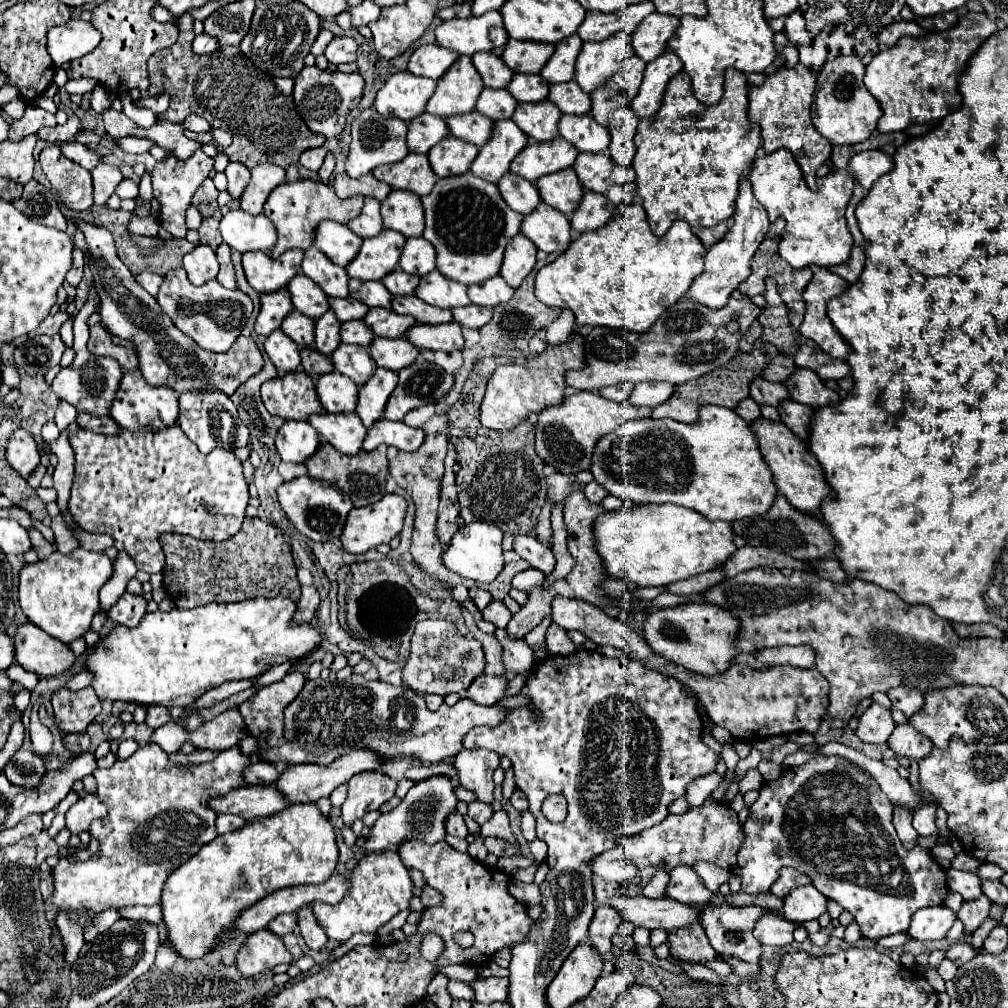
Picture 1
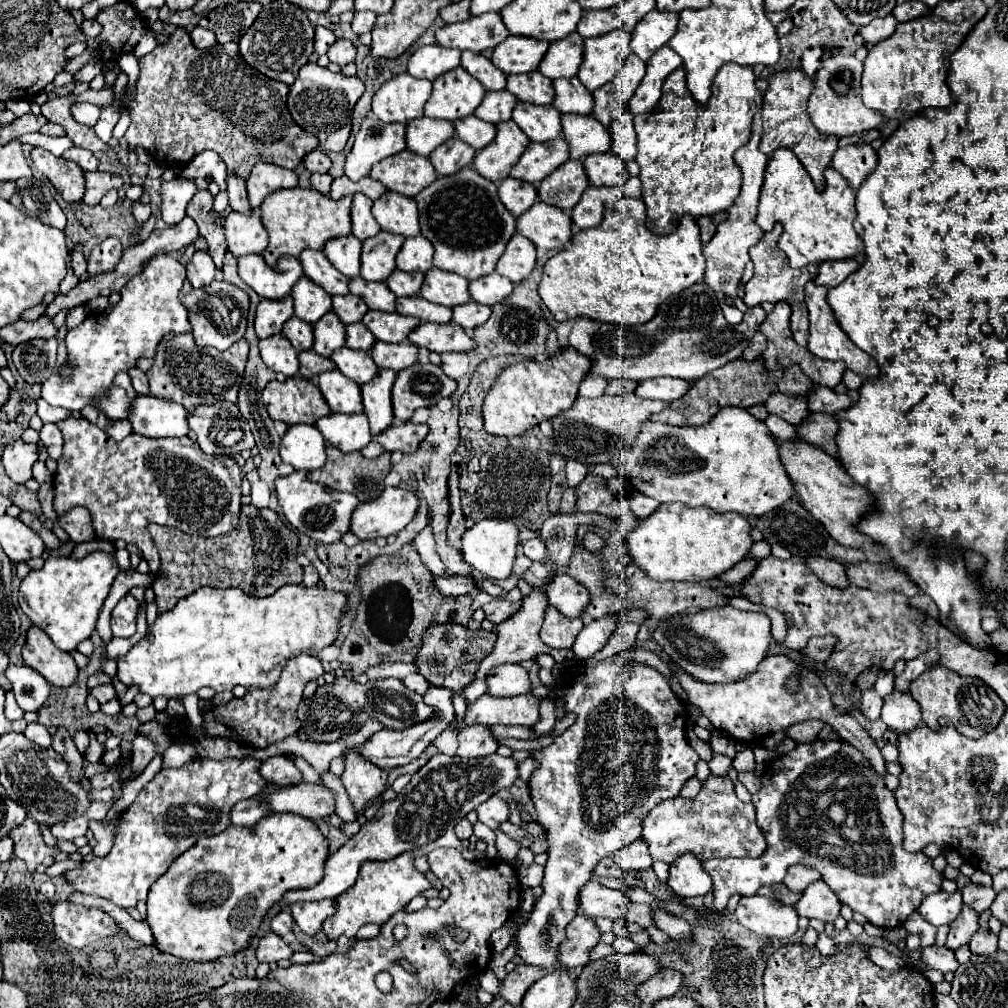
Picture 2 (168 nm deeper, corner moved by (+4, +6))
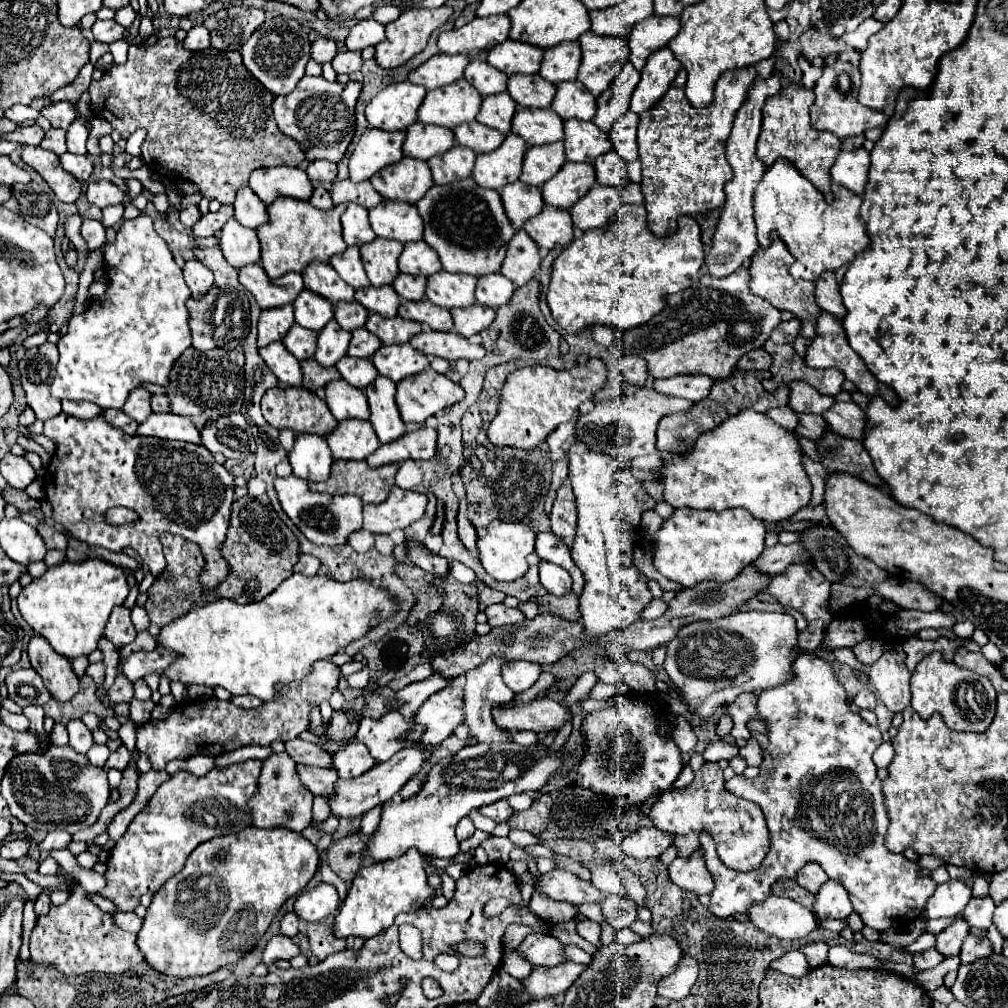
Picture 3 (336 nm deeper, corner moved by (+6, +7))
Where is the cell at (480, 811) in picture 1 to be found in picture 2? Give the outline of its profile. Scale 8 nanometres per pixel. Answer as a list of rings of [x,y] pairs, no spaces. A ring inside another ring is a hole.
[[[494,794],[488,802],[482,802],[478,808],[476,808],[476,814],[478,814],[478,820],[482,822],[482,824],[486,824],[488,828],[492,828],[492,830],[496,830],[504,820],[508,820],[508,806],[506,806],[506,802],[498,796],[498,794]]]

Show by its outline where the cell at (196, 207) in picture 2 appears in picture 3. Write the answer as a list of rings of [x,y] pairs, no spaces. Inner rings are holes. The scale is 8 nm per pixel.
[[[190,205],[188,209],[184,209],[184,211],[180,213],[180,221],[182,221],[184,227],[188,227],[188,229],[190,229],[198,219],[200,219],[200,211],[198,211],[196,205]]]

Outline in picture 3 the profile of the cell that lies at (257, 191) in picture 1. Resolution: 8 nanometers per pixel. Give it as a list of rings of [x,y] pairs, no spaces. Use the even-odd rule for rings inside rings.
[[[266,167],[256,169],[250,175],[252,191],[266,203],[274,203],[278,197],[292,197],[298,201],[308,201],[312,197],[312,181],[304,169],[298,167]]]

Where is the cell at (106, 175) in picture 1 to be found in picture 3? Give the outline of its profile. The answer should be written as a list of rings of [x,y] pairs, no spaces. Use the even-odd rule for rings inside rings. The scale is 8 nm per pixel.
[[[94,181],[88,185],[88,191],[86,191],[86,197],[88,197],[88,203],[104,209],[108,205],[118,205],[118,203],[124,203],[124,193],[112,183],[112,181]]]

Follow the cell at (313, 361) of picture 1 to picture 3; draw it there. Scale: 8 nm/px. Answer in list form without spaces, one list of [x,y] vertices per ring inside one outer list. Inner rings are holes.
[[[314,359],[302,361],[302,373],[304,373],[304,387],[314,393],[322,393],[324,385],[328,385],[334,379],[342,379],[334,367],[322,367]]]

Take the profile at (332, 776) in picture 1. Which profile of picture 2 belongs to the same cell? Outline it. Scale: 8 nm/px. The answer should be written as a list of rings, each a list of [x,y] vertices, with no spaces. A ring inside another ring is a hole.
[[[430,686],[428,692],[424,694],[424,698],[426,698],[426,702],[430,702],[432,708],[436,708],[436,714],[434,714],[428,722],[422,722],[422,724],[418,724],[418,726],[412,726],[412,728],[408,728],[408,730],[400,730],[400,732],[380,730],[380,734],[372,734],[372,738],[368,738],[368,742],[366,742],[364,746],[354,746],[352,750],[344,750],[342,758],[346,758],[348,752],[356,752],[356,754],[364,756],[366,760],[370,760],[372,764],[376,764],[376,766],[382,768],[382,770],[392,770],[392,768],[396,768],[396,766],[404,766],[404,764],[416,760],[416,758],[424,752],[424,748],[426,748],[438,734],[442,734],[442,732],[448,728],[448,724],[450,724],[450,720],[452,720],[452,716],[454,716],[454,706],[452,706],[450,696],[452,696],[452,690]]]

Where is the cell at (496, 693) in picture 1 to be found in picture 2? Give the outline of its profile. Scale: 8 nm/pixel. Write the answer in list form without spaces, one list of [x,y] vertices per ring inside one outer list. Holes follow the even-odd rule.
[[[504,664],[488,672],[486,686],[492,696],[518,696],[530,690],[530,680],[520,664]]]

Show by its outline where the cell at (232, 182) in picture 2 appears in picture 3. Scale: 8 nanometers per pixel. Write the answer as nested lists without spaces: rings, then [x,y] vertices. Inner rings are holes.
[[[250,187],[238,189],[236,201],[234,201],[234,209],[236,209],[234,215],[236,215],[238,223],[242,223],[244,227],[258,229],[260,225],[268,223],[266,205],[262,205],[260,197]]]

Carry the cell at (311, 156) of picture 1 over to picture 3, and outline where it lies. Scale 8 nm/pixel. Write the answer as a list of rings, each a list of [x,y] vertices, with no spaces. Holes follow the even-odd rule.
[[[314,161],[314,163],[308,165],[306,173],[308,173],[308,177],[312,181],[318,181],[318,183],[334,183],[338,169],[336,169],[336,163],[332,163],[332,161]]]

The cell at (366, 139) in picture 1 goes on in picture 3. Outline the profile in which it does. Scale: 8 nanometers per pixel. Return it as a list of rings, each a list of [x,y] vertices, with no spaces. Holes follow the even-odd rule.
[[[368,129],[350,157],[350,179],[354,183],[366,181],[380,169],[398,163],[404,157],[402,143],[404,131],[386,133],[382,129]]]

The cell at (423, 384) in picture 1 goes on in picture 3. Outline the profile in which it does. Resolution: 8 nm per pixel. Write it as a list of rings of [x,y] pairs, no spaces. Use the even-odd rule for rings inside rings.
[[[426,369],[398,383],[396,403],[404,423],[424,423],[438,411],[464,399],[464,389],[446,375]]]

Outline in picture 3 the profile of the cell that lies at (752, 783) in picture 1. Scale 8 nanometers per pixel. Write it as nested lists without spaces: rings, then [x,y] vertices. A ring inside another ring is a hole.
[[[748,739],[748,743],[746,743],[746,747],[742,747],[740,749],[740,755],[746,759],[746,763],[748,765],[752,765],[752,767],[758,767],[760,763],[762,763],[762,749],[760,749],[760,745],[758,745],[758,741],[756,739]]]

